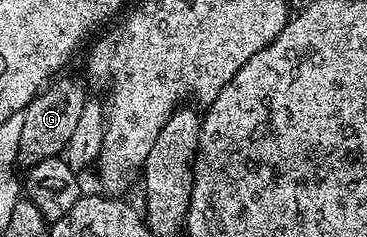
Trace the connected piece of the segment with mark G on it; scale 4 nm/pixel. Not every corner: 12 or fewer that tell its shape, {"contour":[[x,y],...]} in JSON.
{"contour":[[54,79],[25,107],[17,163],[61,156],[87,99]]}

